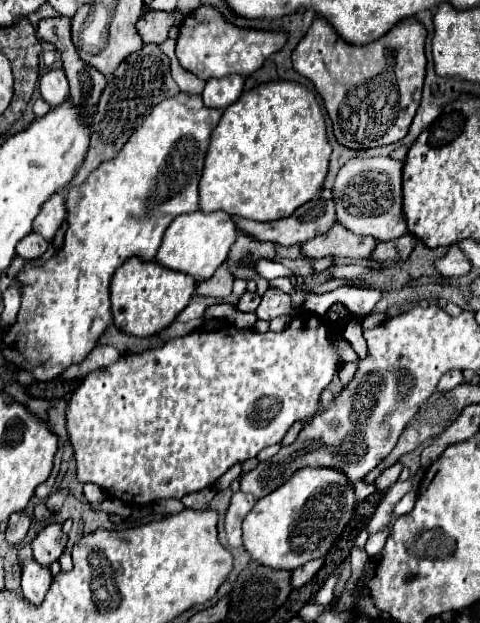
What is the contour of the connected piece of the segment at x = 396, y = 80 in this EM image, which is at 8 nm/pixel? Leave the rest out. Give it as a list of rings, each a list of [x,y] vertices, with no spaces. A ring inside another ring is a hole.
[[[325,17],[313,21],[293,51],[293,69],[313,81],[341,145],[367,149],[401,141],[407,135],[421,101],[427,67],[423,51],[425,37],[427,29],[415,17],[409,17],[375,43],[359,47],[345,43]]]

